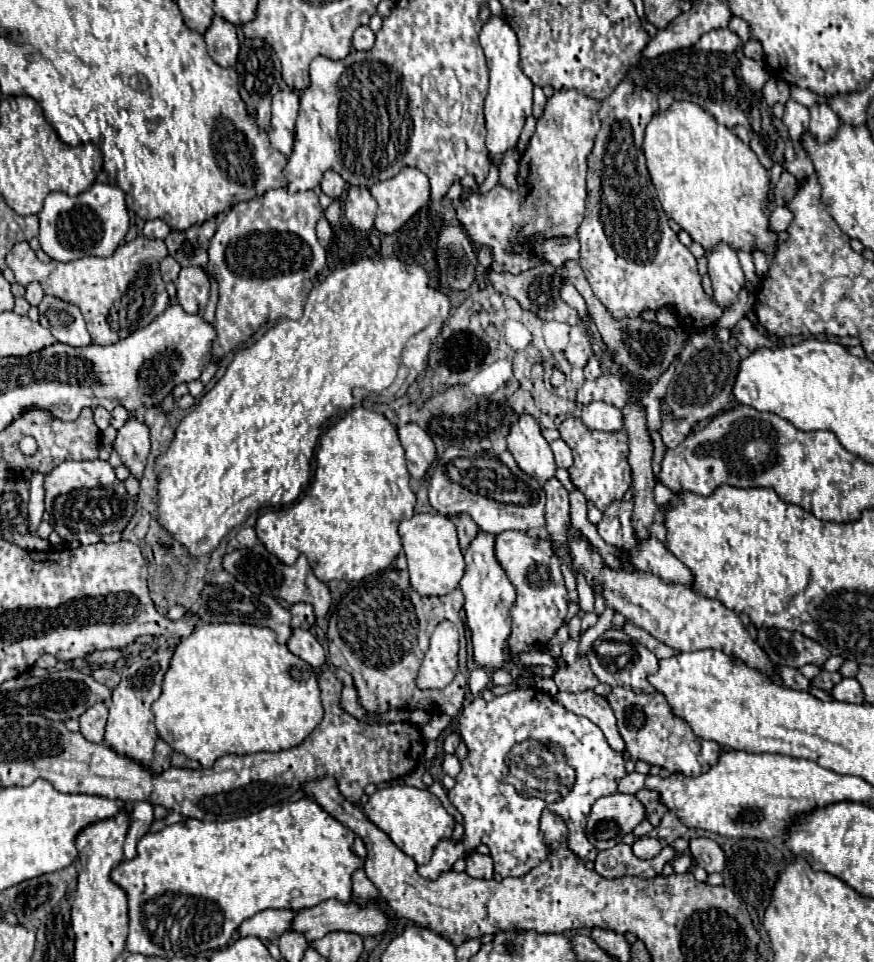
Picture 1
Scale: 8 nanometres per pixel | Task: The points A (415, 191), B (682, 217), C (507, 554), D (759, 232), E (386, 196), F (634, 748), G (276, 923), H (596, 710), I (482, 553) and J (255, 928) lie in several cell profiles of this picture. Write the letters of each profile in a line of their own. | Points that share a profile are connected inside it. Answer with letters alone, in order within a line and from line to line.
A E
B D
C
F
G J
H
I

